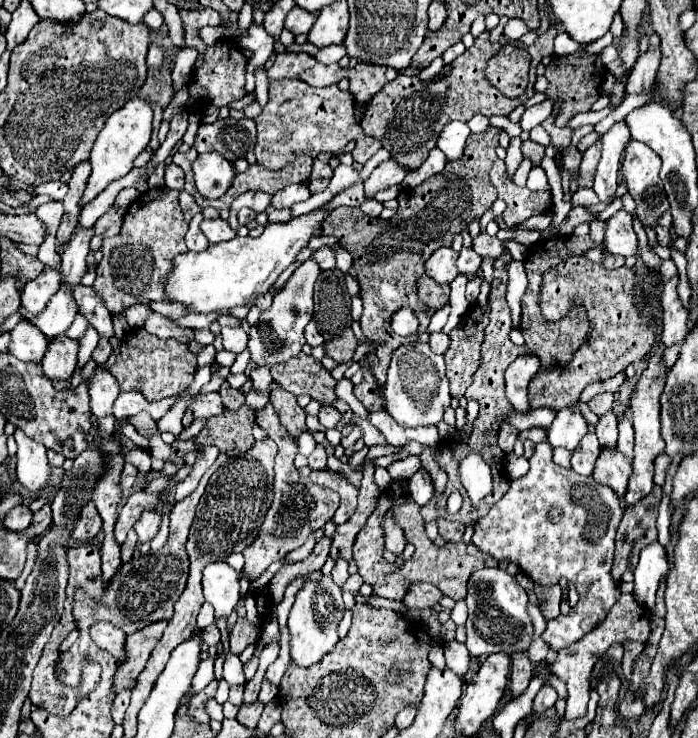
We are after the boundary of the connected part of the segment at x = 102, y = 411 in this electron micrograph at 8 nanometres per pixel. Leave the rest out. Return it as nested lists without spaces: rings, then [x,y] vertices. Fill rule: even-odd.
[[[97,366],[93,376],[89,378],[89,398],[91,398],[93,416],[95,418],[109,416],[117,396],[119,396],[117,380],[109,372],[105,372],[101,366]]]

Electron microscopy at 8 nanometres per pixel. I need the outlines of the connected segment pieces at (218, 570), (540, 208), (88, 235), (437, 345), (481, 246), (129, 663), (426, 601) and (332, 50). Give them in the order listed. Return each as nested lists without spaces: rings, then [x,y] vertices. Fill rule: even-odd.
[[[211,562],[203,568],[203,594],[215,608],[215,618],[229,616],[239,600],[239,572],[227,562]]]
[[[495,160],[491,168],[491,182],[499,192],[499,198],[507,202],[507,210],[503,212],[505,224],[511,228],[517,222],[523,222],[535,214],[551,212],[553,198],[549,192],[531,192],[529,188],[519,188],[507,176],[507,168],[503,160]]]
[[[93,228],[91,230],[79,230],[75,234],[75,238],[71,238],[69,246],[63,252],[63,282],[67,282],[71,288],[79,284],[79,280],[85,276],[85,268],[87,268],[87,254],[89,254],[89,242],[95,236]]]
[[[437,332],[437,334],[431,334],[429,336],[429,346],[431,346],[431,350],[435,354],[445,354],[449,342],[451,342],[449,340],[449,334],[445,334],[445,332]]]
[[[481,232],[477,238],[473,238],[473,250],[475,250],[479,256],[499,258],[499,256],[505,252],[505,246],[503,246],[495,236],[489,236],[489,234]]]
[[[161,620],[125,638],[125,658],[119,662],[119,668],[115,672],[115,694],[119,694],[121,690],[133,690],[133,684],[145,668],[149,654],[159,642],[165,626],[167,622]]]
[[[411,582],[411,586],[407,586],[407,594],[403,598],[403,604],[407,608],[433,608],[439,598],[441,598],[441,590],[427,584],[427,582]]]
[[[339,44],[339,46],[321,48],[321,50],[315,54],[315,60],[319,60],[321,64],[335,64],[335,62],[339,62],[343,56],[345,56],[345,48]]]

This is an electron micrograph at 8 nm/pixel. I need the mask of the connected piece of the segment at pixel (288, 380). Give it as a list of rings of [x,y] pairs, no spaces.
[[[297,354],[295,358],[291,358],[291,362],[283,362],[283,366],[273,366],[271,376],[279,386],[295,396],[309,394],[323,406],[335,400],[333,388],[337,380],[333,380],[331,374],[313,356]]]

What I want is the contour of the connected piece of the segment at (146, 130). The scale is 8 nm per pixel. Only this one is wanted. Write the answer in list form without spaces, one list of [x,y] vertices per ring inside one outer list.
[[[131,98],[131,102],[127,102],[127,106],[115,110],[115,114],[111,114],[103,126],[103,130],[99,132],[93,150],[91,150],[91,176],[83,194],[83,204],[91,202],[99,192],[103,192],[107,188],[109,182],[125,176],[131,168],[133,168],[133,160],[139,152],[143,152],[149,144],[151,138],[151,120],[153,120],[153,110],[147,98]]]

